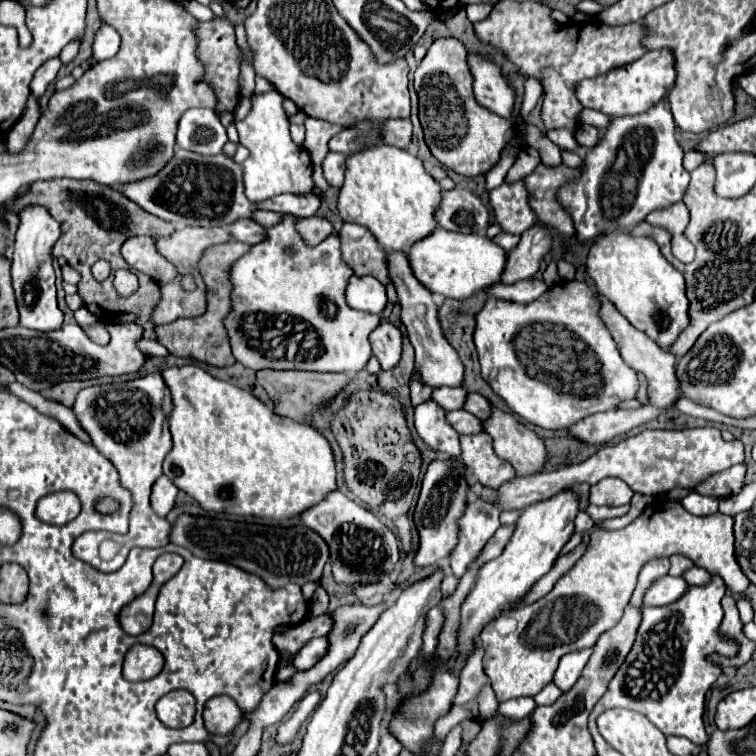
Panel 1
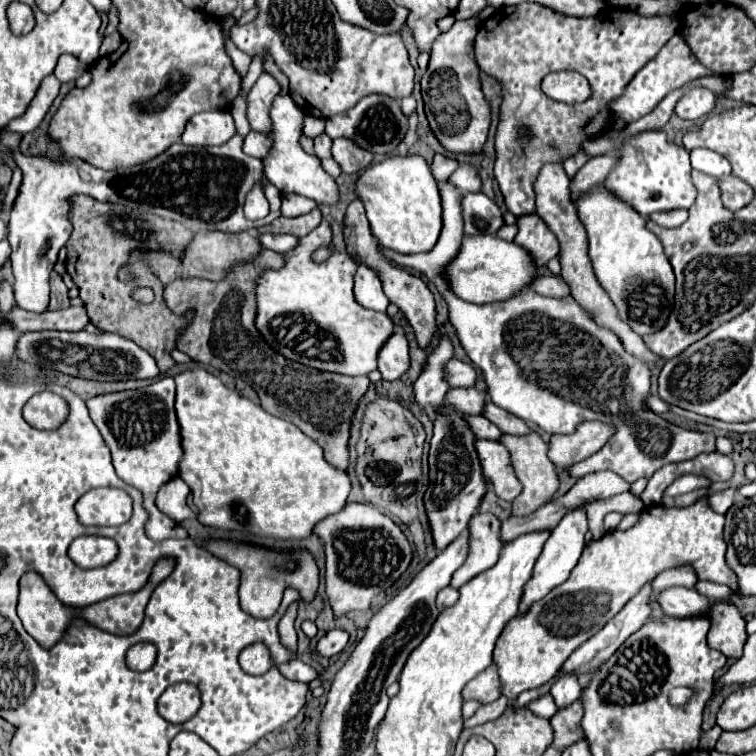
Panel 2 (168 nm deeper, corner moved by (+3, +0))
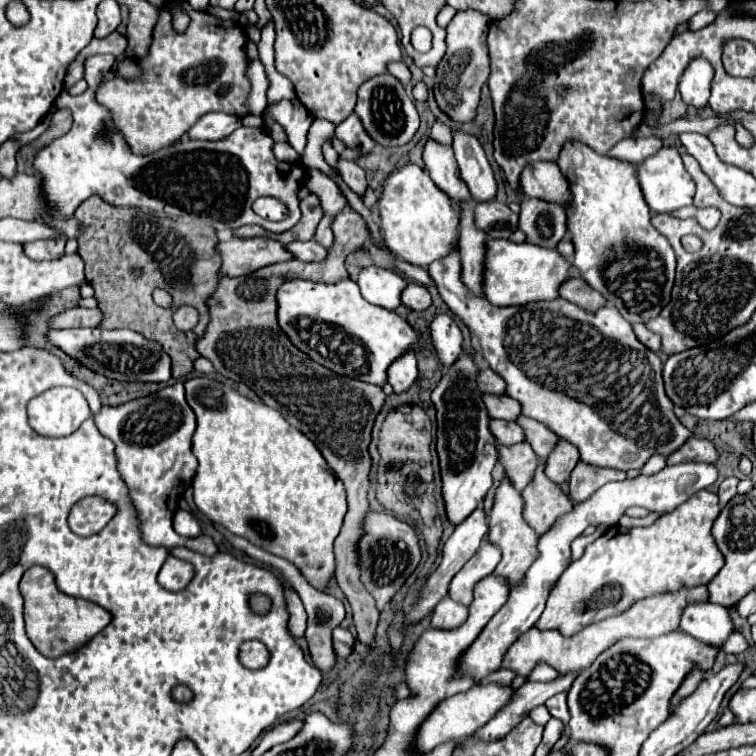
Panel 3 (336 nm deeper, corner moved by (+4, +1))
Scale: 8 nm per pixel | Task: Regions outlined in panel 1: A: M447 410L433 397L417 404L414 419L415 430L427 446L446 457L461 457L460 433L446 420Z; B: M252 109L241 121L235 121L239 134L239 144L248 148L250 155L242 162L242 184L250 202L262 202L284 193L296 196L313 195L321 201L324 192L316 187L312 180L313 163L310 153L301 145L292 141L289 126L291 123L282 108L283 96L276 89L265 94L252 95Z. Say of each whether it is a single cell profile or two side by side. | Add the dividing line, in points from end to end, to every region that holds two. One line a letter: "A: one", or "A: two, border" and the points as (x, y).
A: one
B: one

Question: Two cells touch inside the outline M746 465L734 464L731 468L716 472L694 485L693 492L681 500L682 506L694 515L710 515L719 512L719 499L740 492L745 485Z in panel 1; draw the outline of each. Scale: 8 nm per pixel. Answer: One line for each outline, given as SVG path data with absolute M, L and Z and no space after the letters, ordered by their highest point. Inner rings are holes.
M744 463L734 464L731 468L716 472L705 480L698 481L694 485L693 491L698 494L712 497L730 497L740 492L740 489L745 485L744 479L746 474L746 465Z
M693 491L681 500L682 506L694 515L710 515L719 512L719 497L706 496Z

